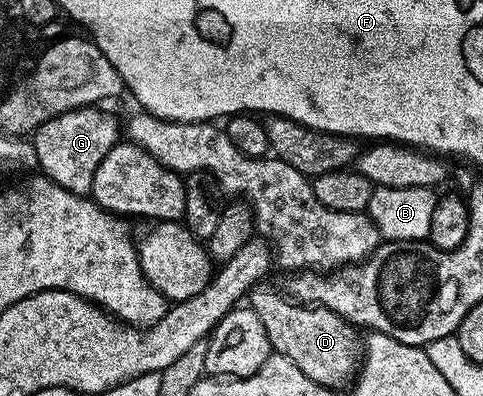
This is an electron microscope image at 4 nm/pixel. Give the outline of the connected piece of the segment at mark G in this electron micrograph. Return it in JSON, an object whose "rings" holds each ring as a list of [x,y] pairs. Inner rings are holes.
{"rings":[[[93,107],[79,111],[69,111],[61,116],[50,118],[39,128],[32,139],[39,170],[53,183],[68,192],[87,198],[93,189],[95,174],[102,162],[121,142],[117,119]]]}

